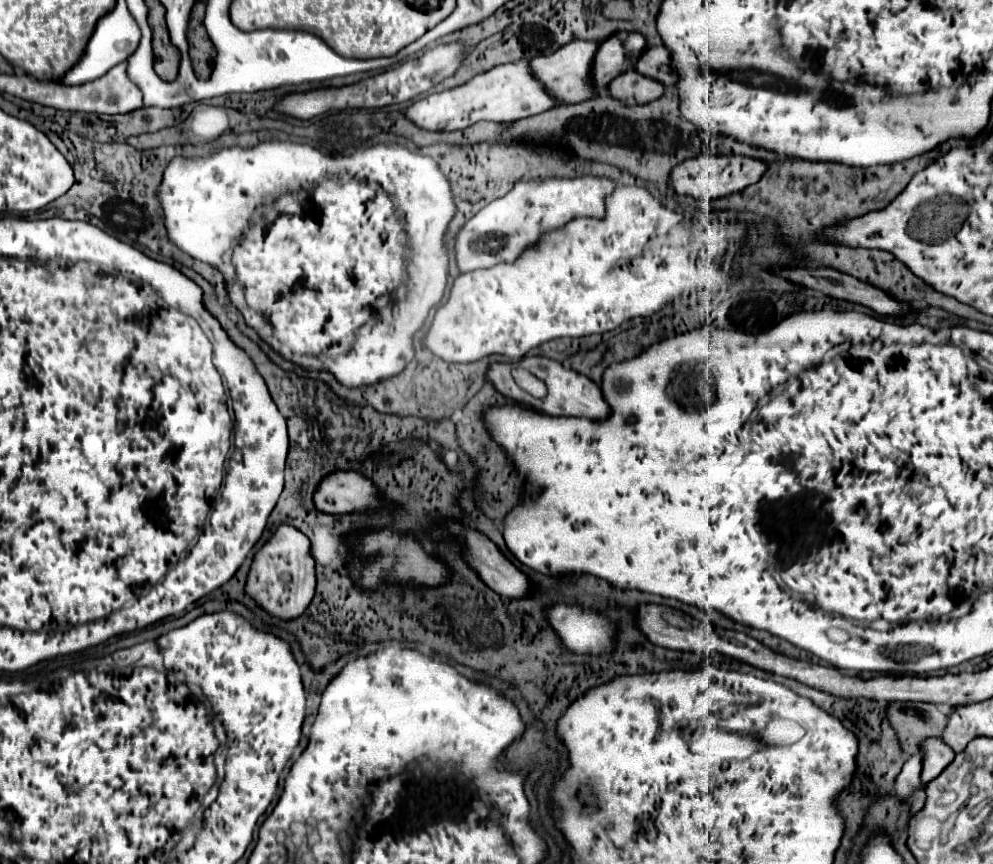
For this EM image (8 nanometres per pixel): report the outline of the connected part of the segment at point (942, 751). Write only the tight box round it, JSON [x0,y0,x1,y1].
[920,738,954,786]

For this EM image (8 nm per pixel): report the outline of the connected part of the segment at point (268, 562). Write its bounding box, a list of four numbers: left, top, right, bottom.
[246,526,316,620]

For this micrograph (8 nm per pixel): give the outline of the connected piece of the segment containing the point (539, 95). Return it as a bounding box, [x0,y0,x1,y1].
[406,60,554,130]

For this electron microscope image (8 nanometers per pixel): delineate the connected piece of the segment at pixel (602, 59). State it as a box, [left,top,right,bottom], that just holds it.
[592,32,648,88]

